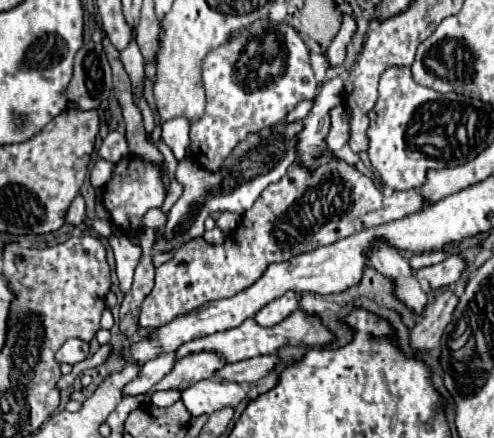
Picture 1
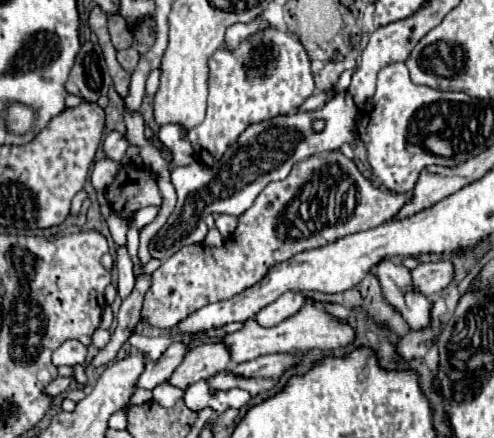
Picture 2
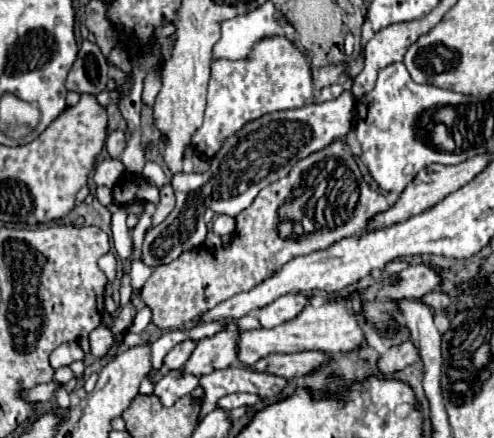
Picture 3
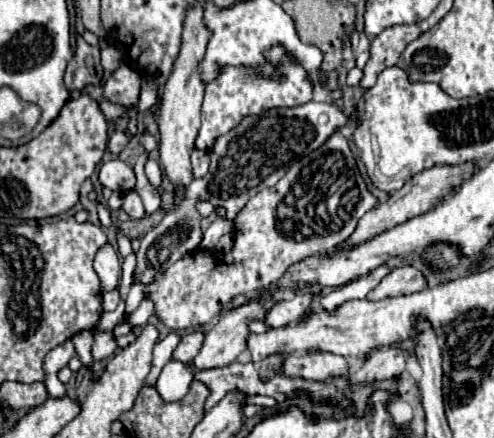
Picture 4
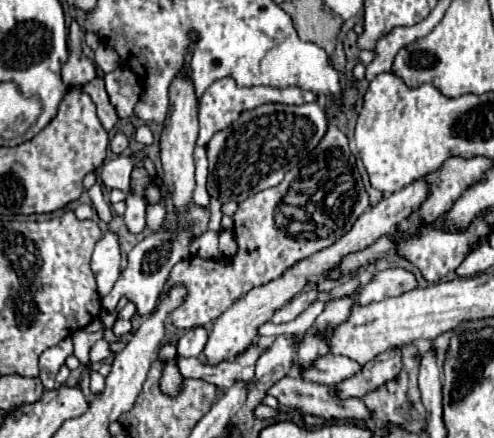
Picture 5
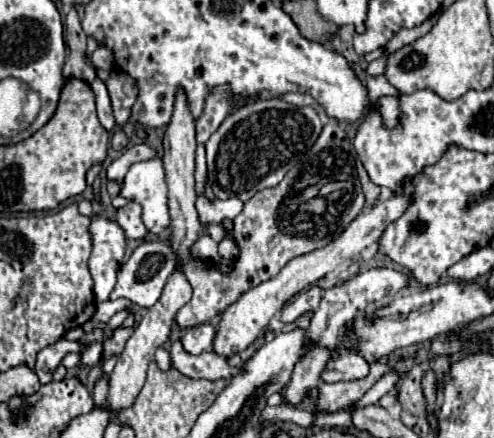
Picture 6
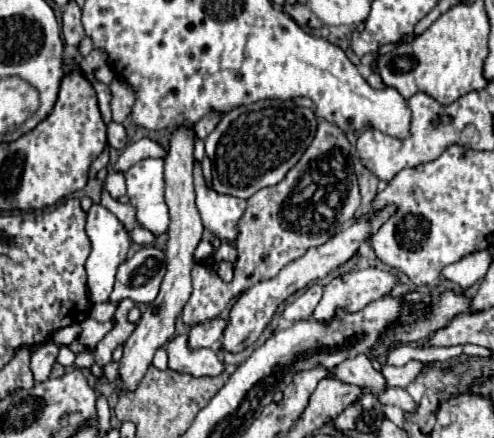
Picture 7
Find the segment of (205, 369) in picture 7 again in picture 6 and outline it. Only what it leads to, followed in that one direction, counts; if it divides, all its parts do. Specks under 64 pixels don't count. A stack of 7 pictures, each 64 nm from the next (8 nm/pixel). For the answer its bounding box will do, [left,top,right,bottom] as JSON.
[170,342,240,380]

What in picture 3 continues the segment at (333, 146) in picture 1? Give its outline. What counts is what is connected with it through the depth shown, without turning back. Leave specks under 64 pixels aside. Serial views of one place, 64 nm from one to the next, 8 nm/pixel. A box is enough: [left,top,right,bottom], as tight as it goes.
[142,90,354,268]

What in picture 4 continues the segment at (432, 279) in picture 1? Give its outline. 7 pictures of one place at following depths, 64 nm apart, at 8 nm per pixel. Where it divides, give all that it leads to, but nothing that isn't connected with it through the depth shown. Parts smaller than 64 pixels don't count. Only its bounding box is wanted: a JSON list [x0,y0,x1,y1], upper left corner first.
[368,266,426,300]

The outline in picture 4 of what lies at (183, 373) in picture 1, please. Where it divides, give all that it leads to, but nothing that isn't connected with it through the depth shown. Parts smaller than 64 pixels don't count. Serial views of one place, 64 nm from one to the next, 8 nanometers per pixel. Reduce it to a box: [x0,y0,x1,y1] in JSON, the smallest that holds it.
[190,296,276,372]

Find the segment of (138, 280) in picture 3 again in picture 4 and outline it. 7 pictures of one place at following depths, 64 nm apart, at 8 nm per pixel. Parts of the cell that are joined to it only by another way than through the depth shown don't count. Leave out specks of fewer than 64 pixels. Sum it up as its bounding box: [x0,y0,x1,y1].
[125,282,145,316]

